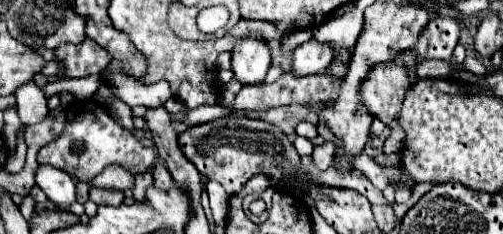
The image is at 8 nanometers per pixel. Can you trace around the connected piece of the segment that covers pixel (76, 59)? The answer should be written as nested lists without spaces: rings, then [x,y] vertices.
[[[90,38],[80,44],[62,44],[54,50],[54,56],[58,58],[58,72],[48,76],[48,82],[100,74],[112,60],[110,54]]]

